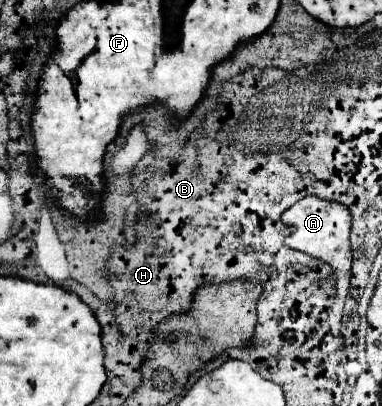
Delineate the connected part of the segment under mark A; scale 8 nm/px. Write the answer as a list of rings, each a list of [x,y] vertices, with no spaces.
[[[305,197],[297,201],[291,209],[287,209],[281,217],[281,221],[291,227],[291,233],[285,237],[285,245],[297,251],[303,251],[311,257],[321,259],[323,263],[331,265],[337,277],[337,291],[343,299],[349,289],[349,277],[351,277],[351,213],[345,205],[323,201],[319,197]]]

